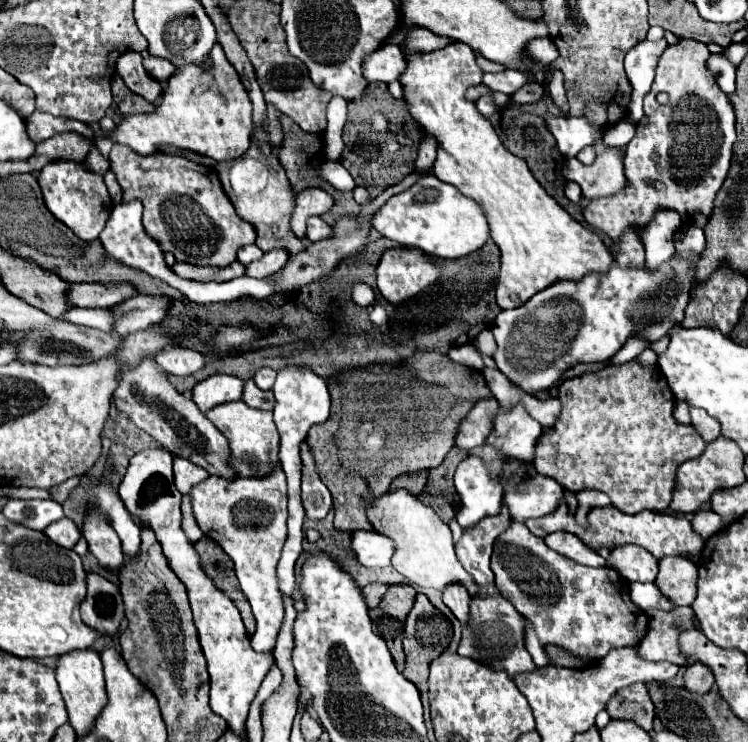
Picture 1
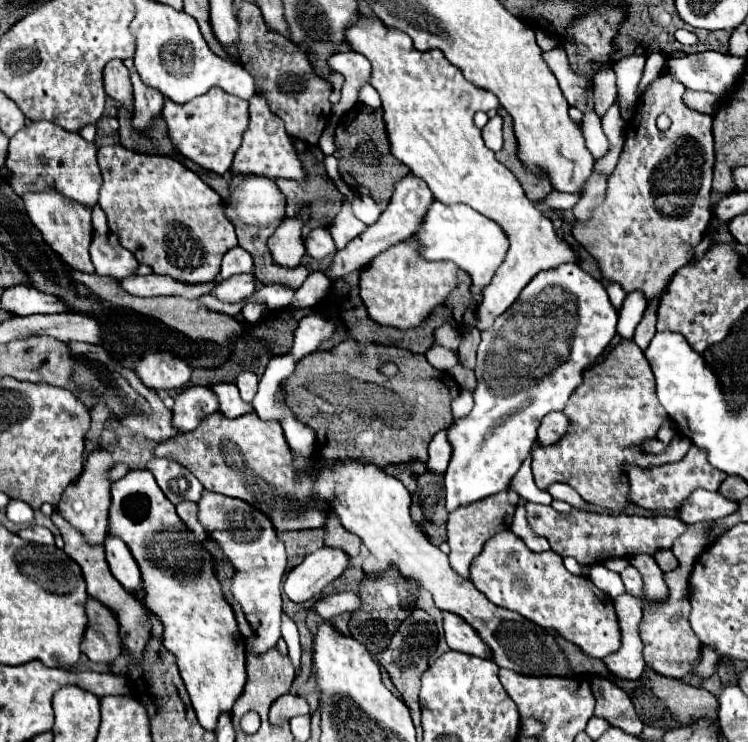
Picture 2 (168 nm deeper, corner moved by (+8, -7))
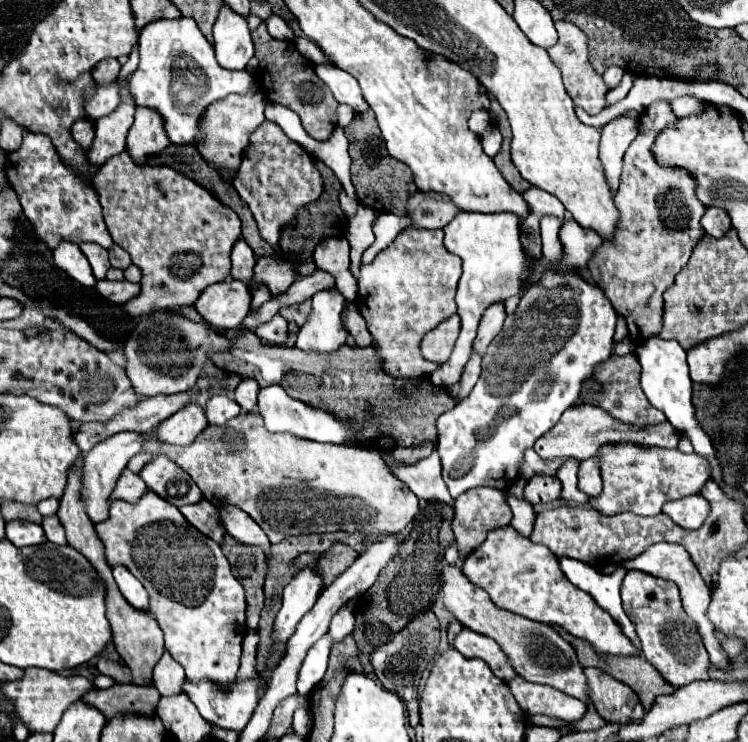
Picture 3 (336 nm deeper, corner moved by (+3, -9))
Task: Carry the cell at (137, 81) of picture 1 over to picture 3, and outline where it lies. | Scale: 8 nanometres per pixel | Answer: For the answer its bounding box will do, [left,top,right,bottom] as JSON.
[93,59,121,85]

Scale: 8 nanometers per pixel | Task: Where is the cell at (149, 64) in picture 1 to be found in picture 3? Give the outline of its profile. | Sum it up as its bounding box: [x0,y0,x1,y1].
[127,107,169,163]

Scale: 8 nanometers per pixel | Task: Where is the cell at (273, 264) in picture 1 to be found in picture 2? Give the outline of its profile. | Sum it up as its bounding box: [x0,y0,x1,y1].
[210,273,254,303]

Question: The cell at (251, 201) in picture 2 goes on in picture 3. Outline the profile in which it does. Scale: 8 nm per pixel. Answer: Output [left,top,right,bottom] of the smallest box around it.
[281,299,311,325]

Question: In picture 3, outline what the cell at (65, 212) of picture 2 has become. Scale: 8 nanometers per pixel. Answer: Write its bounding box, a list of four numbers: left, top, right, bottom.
[53,241,97,287]

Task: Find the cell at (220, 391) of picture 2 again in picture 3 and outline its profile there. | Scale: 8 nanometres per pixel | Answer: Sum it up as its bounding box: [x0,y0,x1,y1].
[205,393,241,425]

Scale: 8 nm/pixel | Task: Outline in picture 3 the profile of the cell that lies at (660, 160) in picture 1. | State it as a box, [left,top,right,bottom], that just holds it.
[589,101,707,343]

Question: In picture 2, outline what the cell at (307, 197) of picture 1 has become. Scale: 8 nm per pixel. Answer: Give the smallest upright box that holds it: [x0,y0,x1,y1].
[266,209,306,269]

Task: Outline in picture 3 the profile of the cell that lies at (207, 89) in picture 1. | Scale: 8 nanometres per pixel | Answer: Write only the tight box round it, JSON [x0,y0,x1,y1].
[199,93,265,173]

